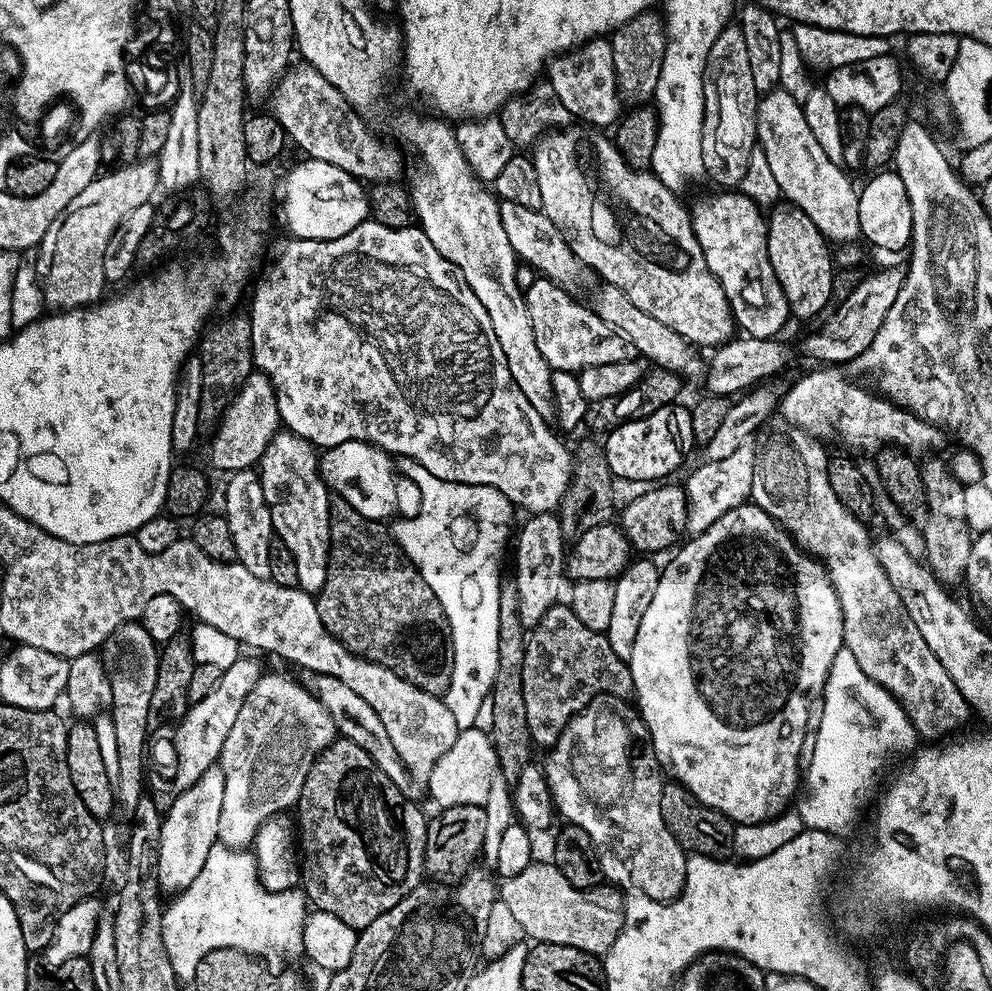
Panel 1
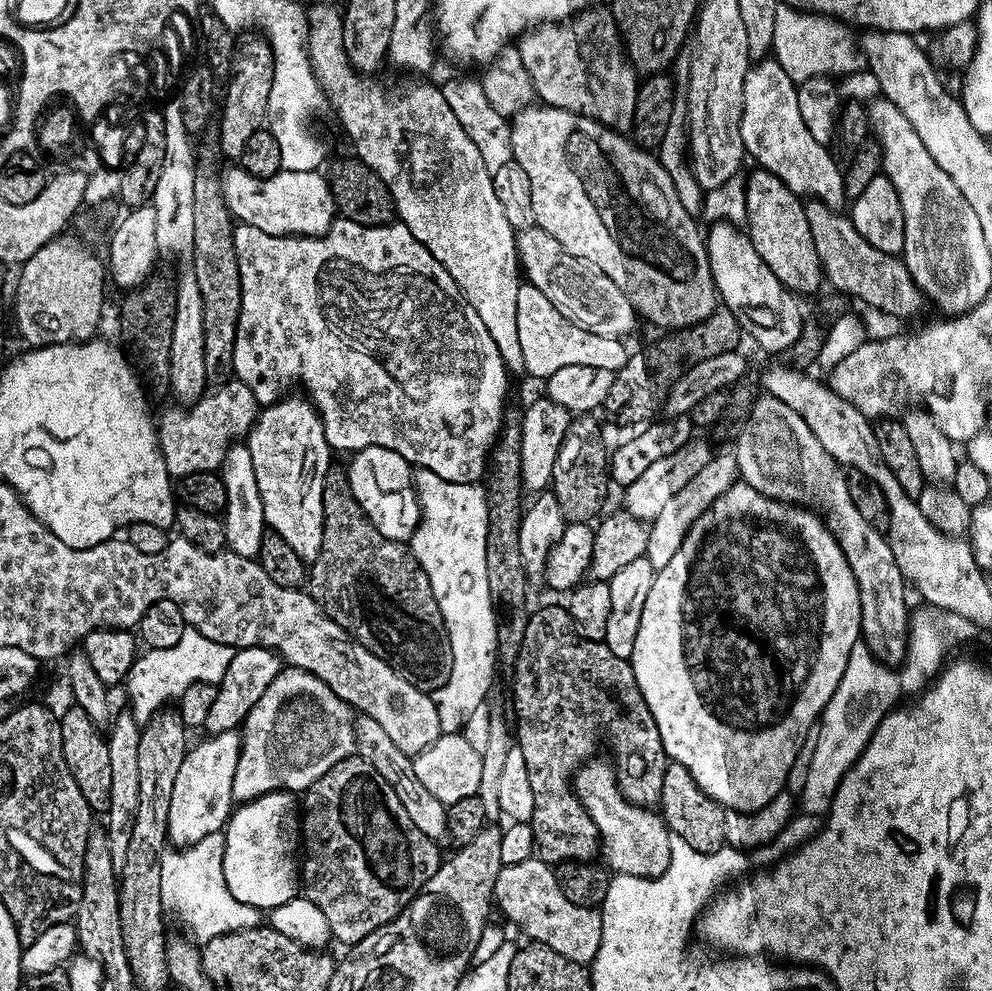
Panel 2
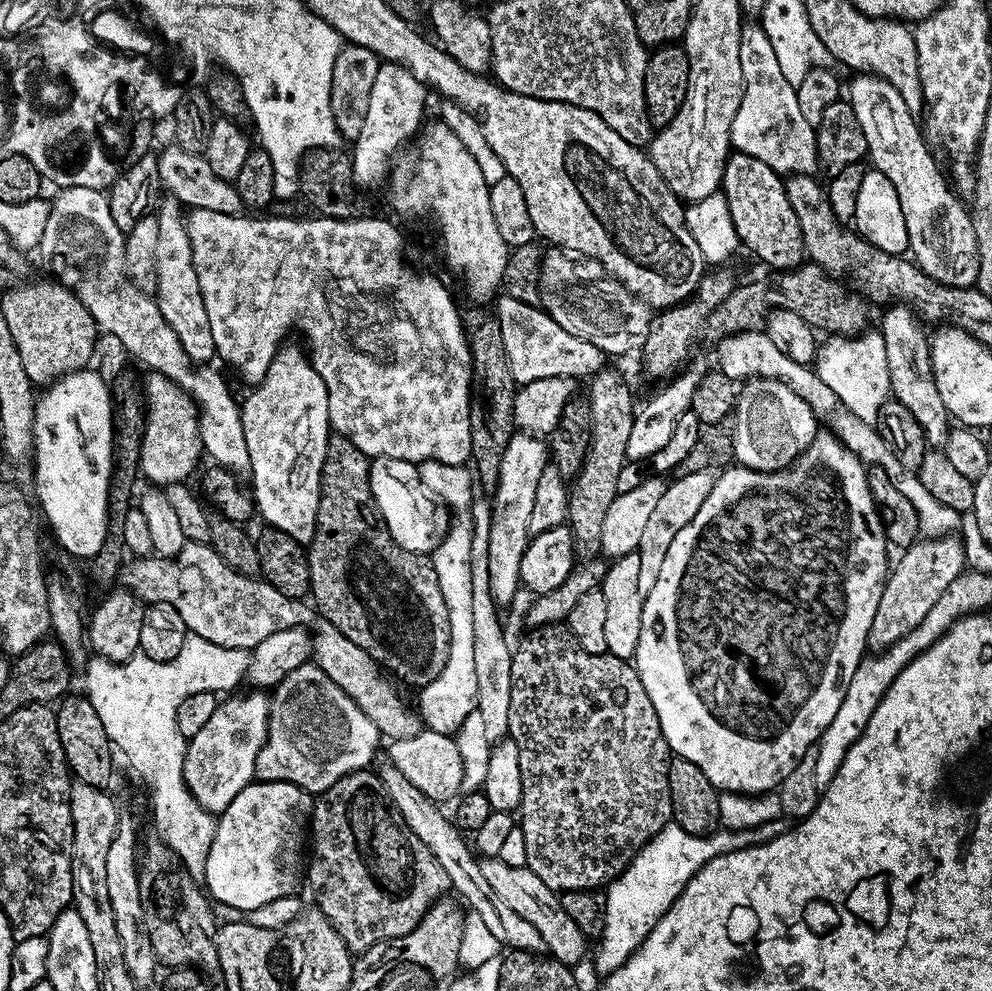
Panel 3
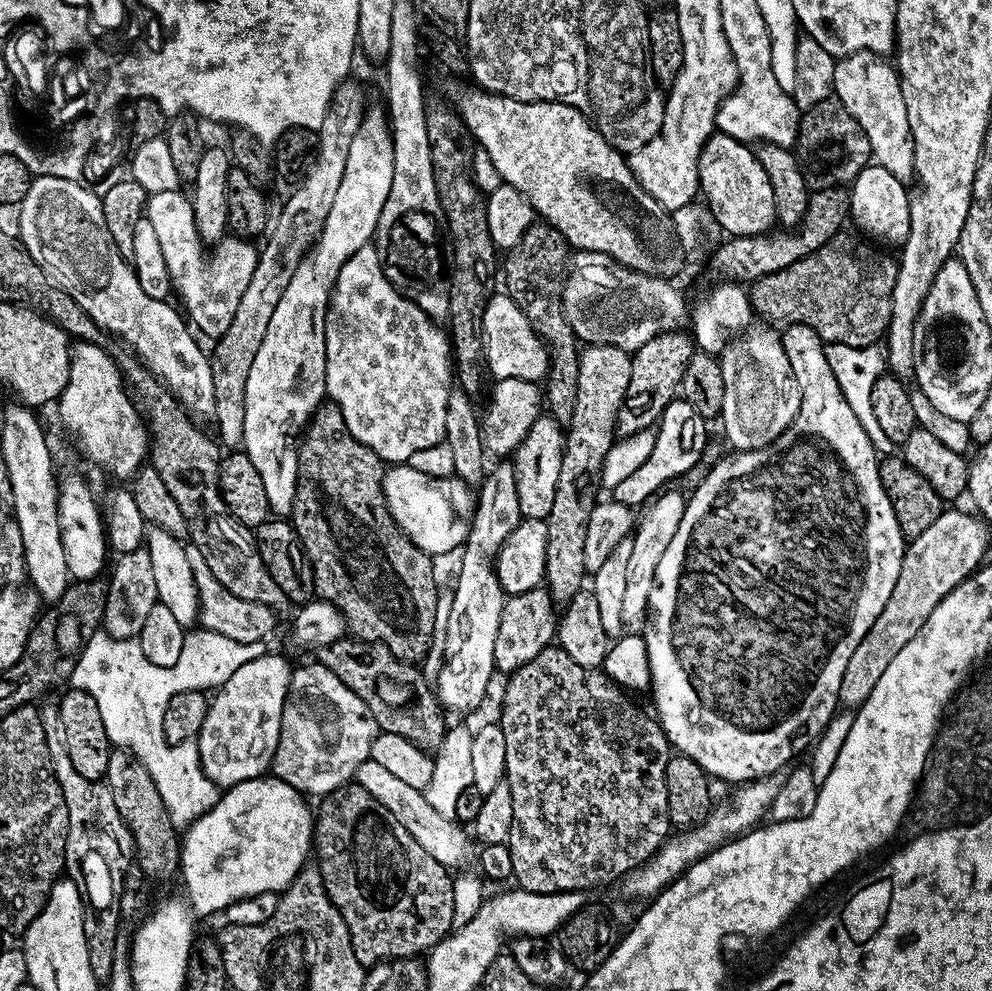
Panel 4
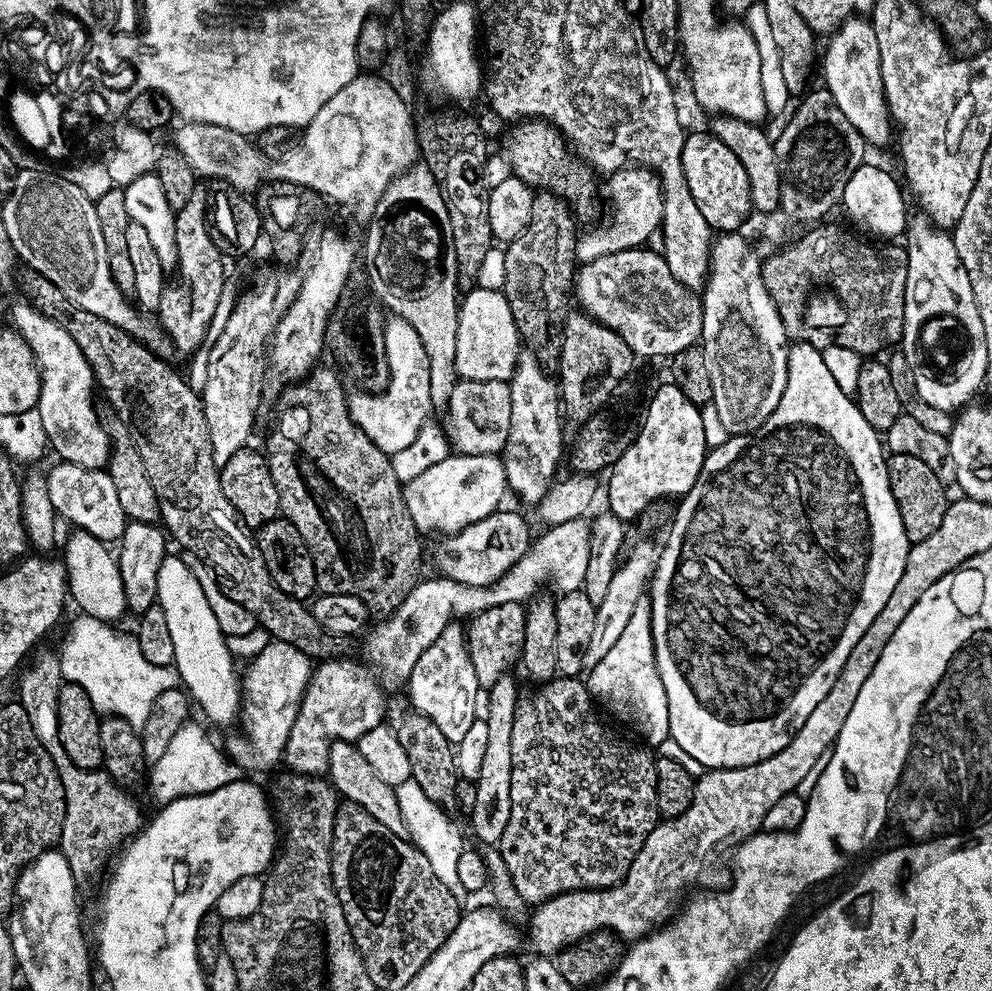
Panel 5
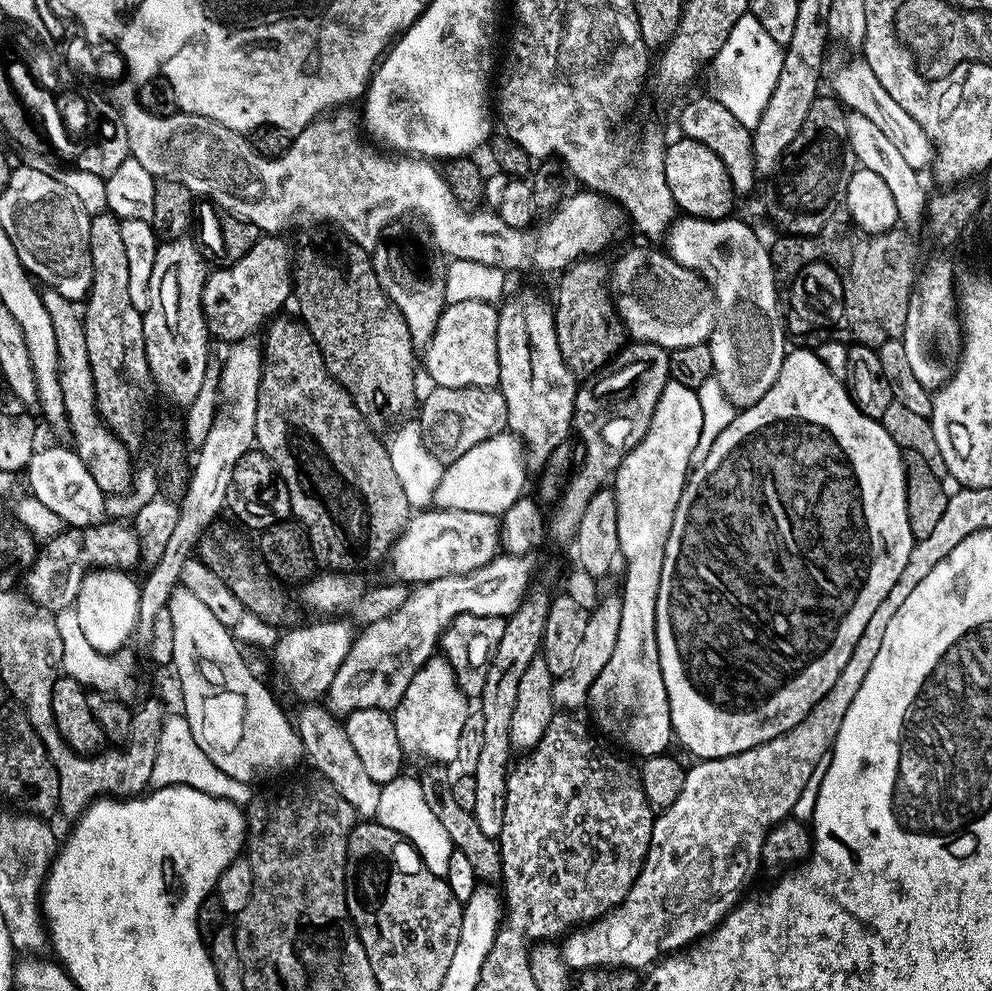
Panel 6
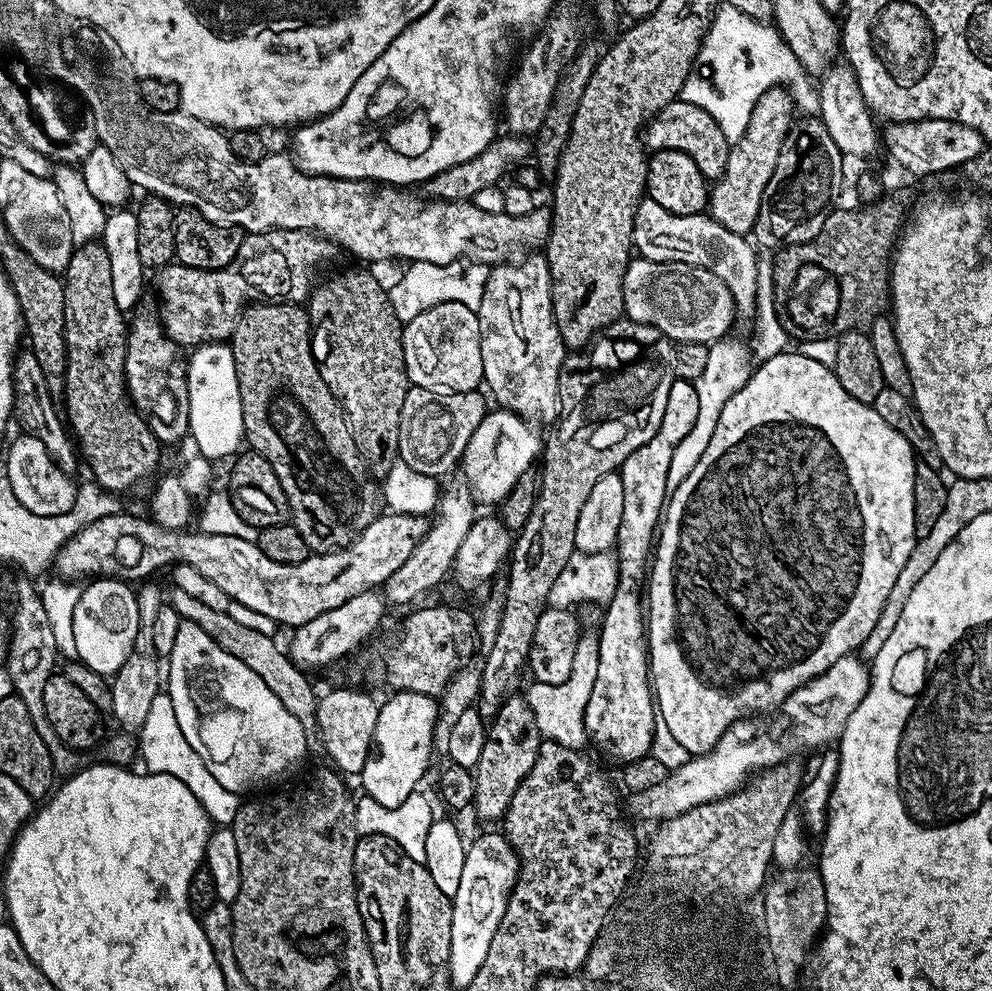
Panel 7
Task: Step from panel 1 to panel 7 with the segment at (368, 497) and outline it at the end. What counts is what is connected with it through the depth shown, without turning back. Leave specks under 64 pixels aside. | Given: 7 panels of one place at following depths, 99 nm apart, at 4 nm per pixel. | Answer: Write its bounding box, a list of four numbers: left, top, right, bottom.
[462,410,542,506]

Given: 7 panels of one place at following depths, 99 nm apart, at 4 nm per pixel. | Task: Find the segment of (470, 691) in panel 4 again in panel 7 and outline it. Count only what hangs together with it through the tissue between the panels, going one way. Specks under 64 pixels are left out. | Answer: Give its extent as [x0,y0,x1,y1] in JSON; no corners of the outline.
[358,691,438,808]

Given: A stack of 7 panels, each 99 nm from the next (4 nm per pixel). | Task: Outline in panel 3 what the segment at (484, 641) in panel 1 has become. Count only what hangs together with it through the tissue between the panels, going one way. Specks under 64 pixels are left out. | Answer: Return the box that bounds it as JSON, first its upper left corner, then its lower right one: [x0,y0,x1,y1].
[418,460,478,736]

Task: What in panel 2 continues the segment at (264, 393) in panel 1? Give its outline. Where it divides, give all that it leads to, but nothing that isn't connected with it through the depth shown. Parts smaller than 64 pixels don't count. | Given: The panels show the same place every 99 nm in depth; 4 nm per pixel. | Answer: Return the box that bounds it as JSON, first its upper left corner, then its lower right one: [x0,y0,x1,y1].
[158,378,262,476]

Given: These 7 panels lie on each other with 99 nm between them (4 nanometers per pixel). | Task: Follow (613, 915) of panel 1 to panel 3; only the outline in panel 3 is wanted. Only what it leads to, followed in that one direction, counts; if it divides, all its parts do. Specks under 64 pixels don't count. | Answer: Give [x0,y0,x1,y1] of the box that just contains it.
[479,857,588,967]

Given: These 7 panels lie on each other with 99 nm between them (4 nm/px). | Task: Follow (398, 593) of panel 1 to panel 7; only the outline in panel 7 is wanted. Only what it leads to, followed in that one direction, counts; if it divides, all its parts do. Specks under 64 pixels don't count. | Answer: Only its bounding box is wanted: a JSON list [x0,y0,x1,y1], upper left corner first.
[230,303,382,553]

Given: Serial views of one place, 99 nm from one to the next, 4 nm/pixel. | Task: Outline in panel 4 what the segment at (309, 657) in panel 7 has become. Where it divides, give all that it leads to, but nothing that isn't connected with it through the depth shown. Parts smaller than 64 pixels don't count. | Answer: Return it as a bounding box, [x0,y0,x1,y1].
[194,654,293,790]

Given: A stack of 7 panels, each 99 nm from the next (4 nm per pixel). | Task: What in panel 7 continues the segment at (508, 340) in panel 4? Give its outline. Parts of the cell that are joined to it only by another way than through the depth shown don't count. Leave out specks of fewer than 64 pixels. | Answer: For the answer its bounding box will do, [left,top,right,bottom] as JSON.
[403,302,484,392]

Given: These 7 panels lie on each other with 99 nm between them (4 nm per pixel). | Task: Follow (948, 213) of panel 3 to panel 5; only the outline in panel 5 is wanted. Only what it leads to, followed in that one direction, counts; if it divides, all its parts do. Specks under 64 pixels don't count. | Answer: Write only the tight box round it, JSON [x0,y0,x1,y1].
[822,16,894,145]

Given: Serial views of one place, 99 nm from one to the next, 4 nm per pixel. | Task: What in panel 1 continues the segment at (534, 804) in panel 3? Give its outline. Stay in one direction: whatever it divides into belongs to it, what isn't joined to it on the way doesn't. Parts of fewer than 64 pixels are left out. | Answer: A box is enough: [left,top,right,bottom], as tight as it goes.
[522,602,633,746]

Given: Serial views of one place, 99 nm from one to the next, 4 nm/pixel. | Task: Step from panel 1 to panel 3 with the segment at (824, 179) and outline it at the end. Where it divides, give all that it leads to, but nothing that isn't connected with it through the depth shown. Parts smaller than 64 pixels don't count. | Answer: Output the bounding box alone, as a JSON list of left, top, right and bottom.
[732,23,818,174]

